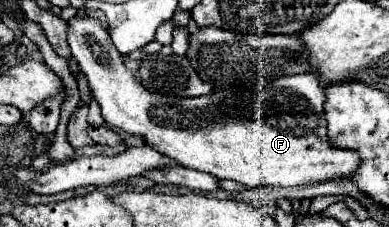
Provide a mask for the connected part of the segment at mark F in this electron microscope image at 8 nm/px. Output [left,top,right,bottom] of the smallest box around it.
[69,18,359,186]

